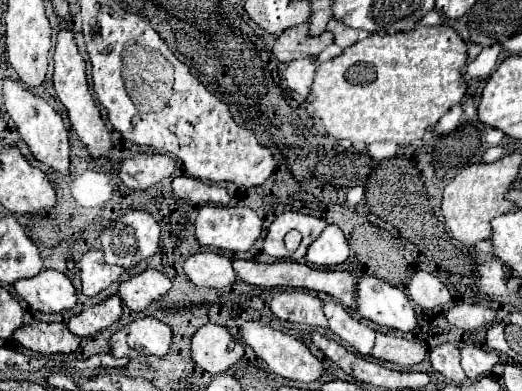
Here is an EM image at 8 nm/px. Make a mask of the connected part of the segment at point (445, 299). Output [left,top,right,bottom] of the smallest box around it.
[408,272,452,312]

